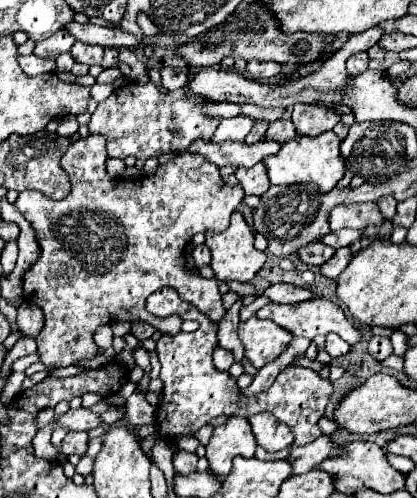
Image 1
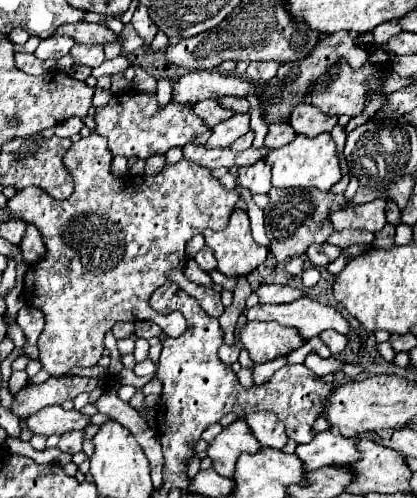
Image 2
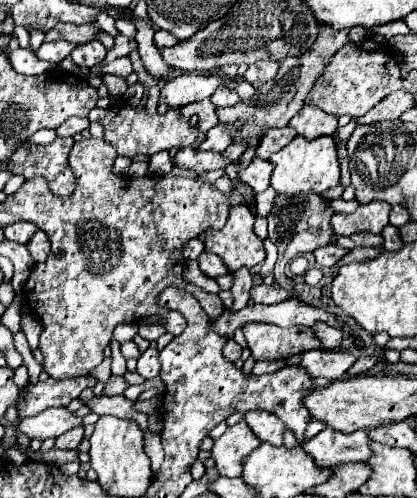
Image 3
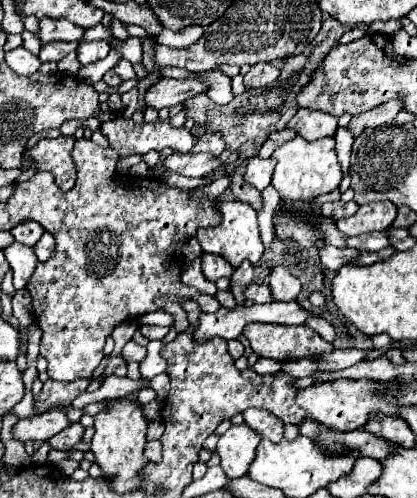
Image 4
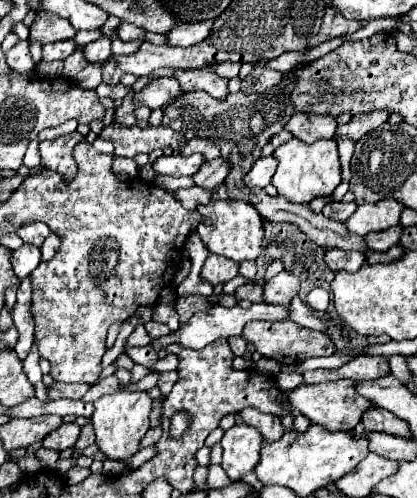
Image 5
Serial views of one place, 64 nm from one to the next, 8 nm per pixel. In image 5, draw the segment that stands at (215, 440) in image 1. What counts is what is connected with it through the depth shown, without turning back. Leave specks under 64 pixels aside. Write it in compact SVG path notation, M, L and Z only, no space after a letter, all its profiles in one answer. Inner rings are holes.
M236 424L226 430L222 438L222 468L226 470L230 480L240 480L244 474L256 468L256 464L260 462L262 442L264 438L260 436L260 432L248 424Z

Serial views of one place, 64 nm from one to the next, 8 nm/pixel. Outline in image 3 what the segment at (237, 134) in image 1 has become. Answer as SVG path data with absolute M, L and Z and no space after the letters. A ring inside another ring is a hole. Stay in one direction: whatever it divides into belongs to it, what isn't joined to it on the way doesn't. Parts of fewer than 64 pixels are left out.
M242 122L230 124L230 126L214 126L212 130L208 130L206 140L198 146L198 150L212 150L212 152L224 152L230 142L232 142L232 132L240 126Z

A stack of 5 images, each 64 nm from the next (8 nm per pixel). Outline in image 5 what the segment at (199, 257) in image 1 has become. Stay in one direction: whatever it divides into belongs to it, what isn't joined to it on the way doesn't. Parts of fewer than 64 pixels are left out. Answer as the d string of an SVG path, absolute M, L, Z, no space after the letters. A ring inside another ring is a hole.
M208 254L200 276L210 282L212 286L220 284L220 282L228 282L238 274L238 264L224 258L224 256L216 256L216 254Z

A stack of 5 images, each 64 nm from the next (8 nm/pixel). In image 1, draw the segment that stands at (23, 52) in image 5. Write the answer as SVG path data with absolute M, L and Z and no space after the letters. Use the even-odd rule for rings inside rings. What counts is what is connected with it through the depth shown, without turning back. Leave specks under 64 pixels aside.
M30 54L30 56L18 56L18 64L20 64L20 68L28 76L38 76L38 74L56 70L56 62L52 58L38 58L34 54Z

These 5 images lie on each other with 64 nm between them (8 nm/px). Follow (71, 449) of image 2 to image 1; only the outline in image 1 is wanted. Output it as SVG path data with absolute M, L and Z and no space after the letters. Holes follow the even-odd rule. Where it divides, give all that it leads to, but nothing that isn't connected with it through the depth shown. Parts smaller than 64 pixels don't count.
M68 432L60 444L60 452L64 456L70 456L70 454L84 456L86 446L88 446L88 434L86 432Z

